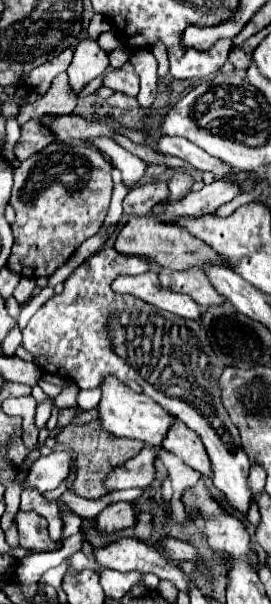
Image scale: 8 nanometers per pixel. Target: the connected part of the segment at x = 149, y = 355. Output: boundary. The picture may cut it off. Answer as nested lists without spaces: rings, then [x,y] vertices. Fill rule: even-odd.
[[[112,246],[100,248],[76,268],[64,282],[64,290],[44,302],[30,318],[22,330],[24,348],[34,354],[42,370],[74,380],[80,388],[96,388],[106,376],[116,376],[122,382],[138,382],[144,394],[154,398],[164,410],[170,410],[170,414],[202,438],[212,460],[214,488],[220,490],[232,510],[246,516],[252,502],[252,490],[246,482],[250,460],[240,444],[238,428],[230,422],[222,406],[218,384],[222,366],[204,326],[162,312],[136,296],[110,290],[120,274],[144,274],[148,270],[150,264],[144,256],[126,256]]]

